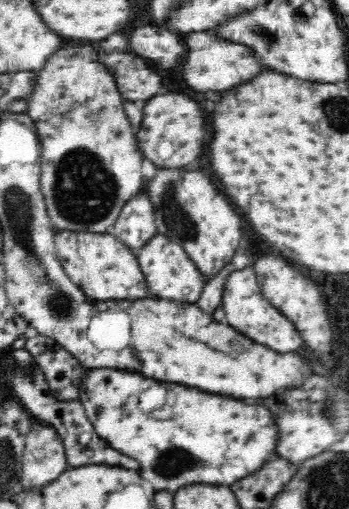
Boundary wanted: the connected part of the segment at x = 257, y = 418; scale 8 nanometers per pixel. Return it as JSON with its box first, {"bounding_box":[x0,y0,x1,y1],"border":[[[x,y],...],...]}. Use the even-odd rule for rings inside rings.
{"bounding_box":[78,367,280,491],"border":[[[87,367],[79,377],[78,398],[85,414],[94,426],[96,433],[110,444],[110,447],[132,455],[142,465],[142,477],[154,485],[154,489],[178,491],[182,487],[204,483],[204,485],[232,485],[240,479],[262,470],[270,461],[277,458],[276,447],[280,441],[280,429],[272,411],[266,405],[248,405],[236,399],[210,395],[194,387],[182,387],[176,383],[158,383],[156,379],[146,379],[136,373],[126,373],[108,367]],[[162,385],[166,389],[164,403],[158,409],[144,412],[138,405],[142,391]]]}

